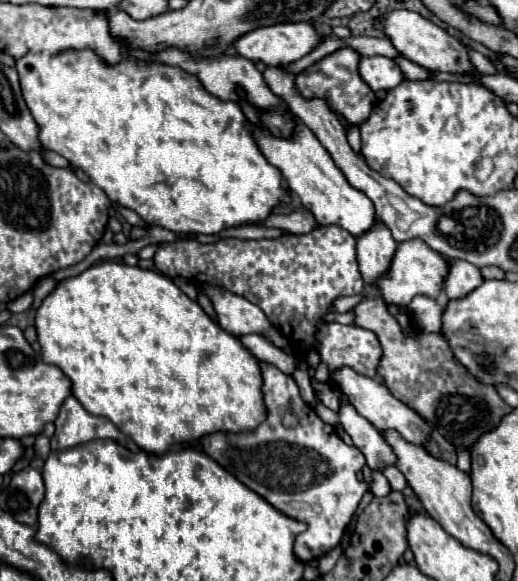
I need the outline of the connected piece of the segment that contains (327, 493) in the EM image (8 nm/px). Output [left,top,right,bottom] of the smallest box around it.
[192,361,368,561]

